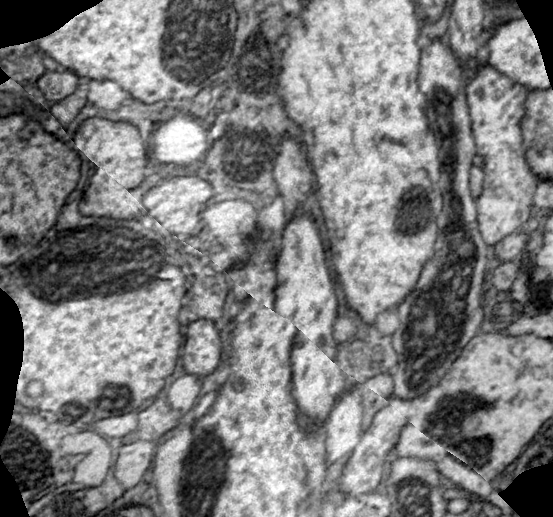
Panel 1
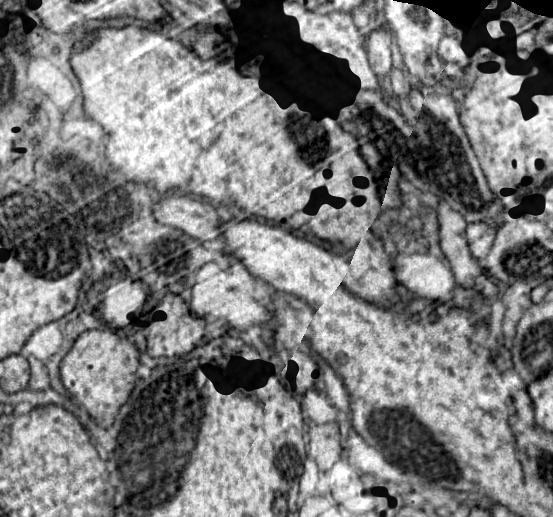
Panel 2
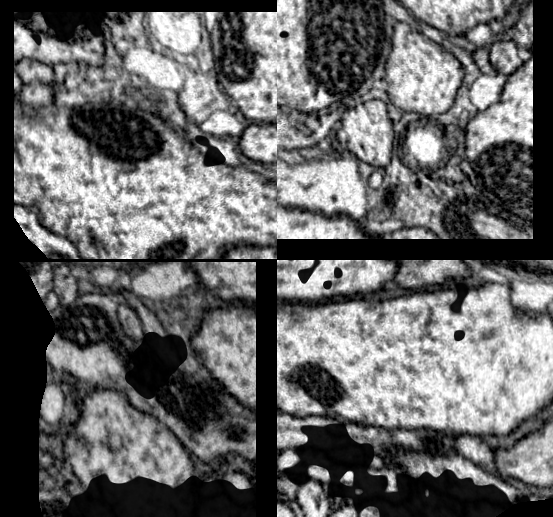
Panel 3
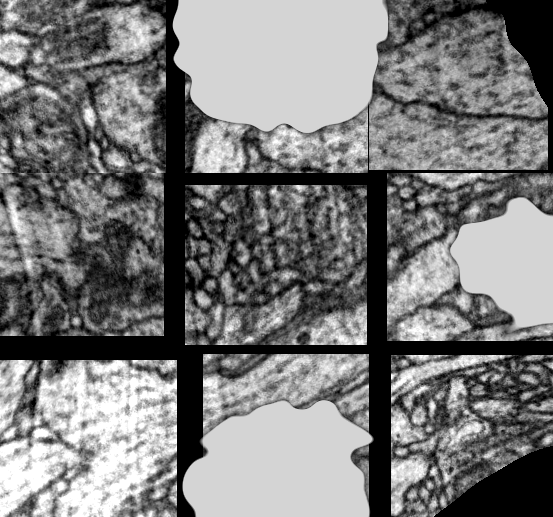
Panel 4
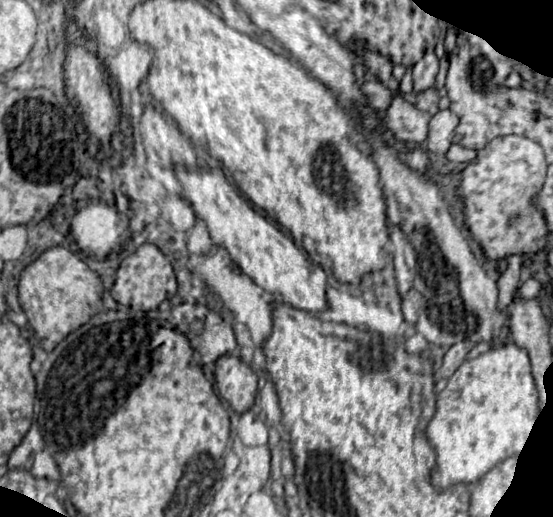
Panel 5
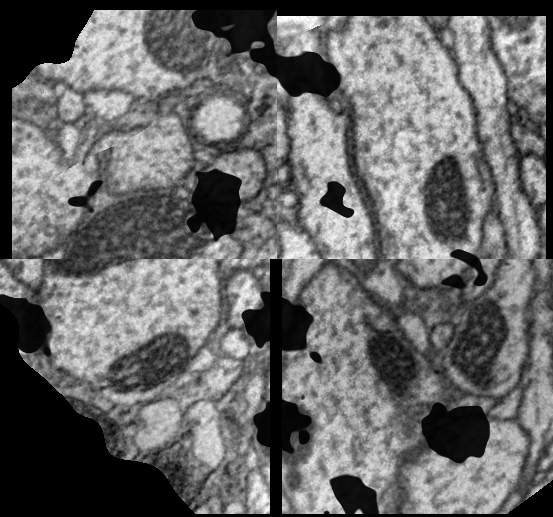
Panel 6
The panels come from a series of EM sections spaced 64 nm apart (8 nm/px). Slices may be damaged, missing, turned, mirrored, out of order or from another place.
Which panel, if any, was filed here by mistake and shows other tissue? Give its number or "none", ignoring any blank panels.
4

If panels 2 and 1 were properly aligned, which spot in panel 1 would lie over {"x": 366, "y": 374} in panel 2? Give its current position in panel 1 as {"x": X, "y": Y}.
{"x": 238, "y": 416}

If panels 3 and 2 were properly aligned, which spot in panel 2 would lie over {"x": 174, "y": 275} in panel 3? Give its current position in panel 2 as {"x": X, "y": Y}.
{"x": 403, "y": 271}

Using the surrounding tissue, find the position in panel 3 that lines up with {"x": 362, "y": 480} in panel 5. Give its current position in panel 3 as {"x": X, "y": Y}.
{"x": 85, "y": 164}

